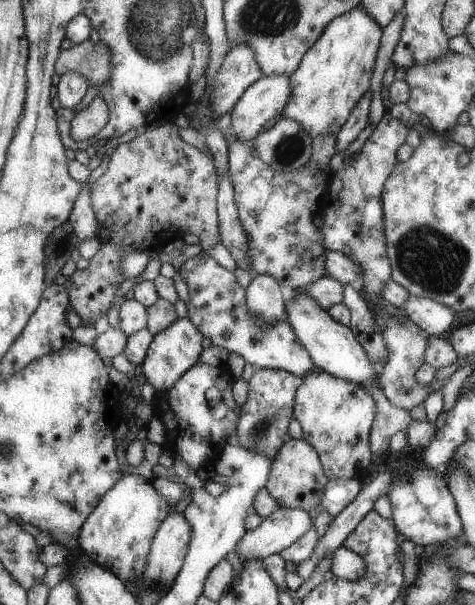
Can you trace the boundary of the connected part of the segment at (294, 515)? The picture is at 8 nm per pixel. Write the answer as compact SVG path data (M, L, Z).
M276 508L262 523L246 534L233 550L240 561L264 559L278 554L299 539L312 527L306 511L297 508Z

